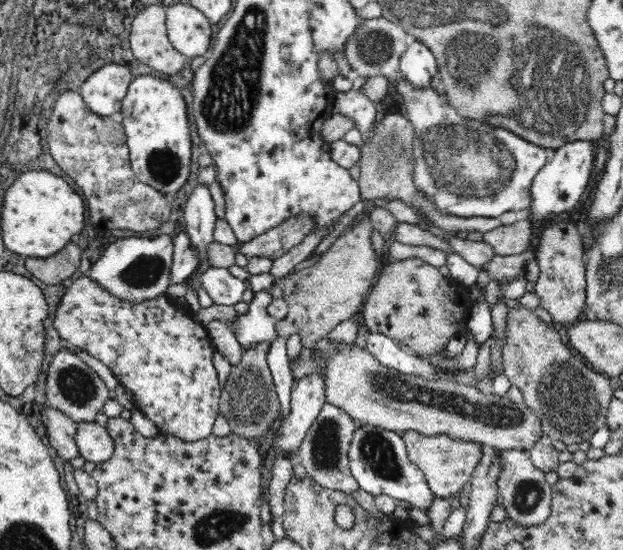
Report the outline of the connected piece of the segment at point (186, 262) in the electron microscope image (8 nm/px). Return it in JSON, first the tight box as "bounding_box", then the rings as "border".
{"bounding_box":[170,229,200,285],"border":[[[184,229],[174,239],[174,265],[170,273],[170,285],[184,283],[194,271],[198,271],[198,263],[200,263],[198,251],[196,247],[192,247],[190,237],[186,235],[186,229]]]}

